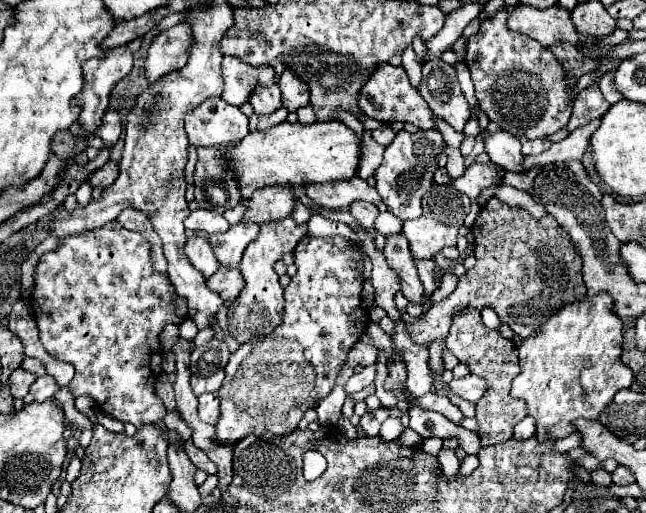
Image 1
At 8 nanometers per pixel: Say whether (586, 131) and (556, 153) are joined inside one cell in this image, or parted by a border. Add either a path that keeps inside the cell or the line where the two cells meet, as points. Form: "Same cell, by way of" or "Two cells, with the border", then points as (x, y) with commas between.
Same cell, by way of (570, 144)

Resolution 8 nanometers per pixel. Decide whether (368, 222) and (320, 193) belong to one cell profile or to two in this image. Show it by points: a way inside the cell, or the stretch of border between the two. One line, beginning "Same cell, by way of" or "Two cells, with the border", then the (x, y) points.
Two cells, with the border (349, 207), (349, 205), (352, 202), (357, 201), (368, 201), (376, 205)

